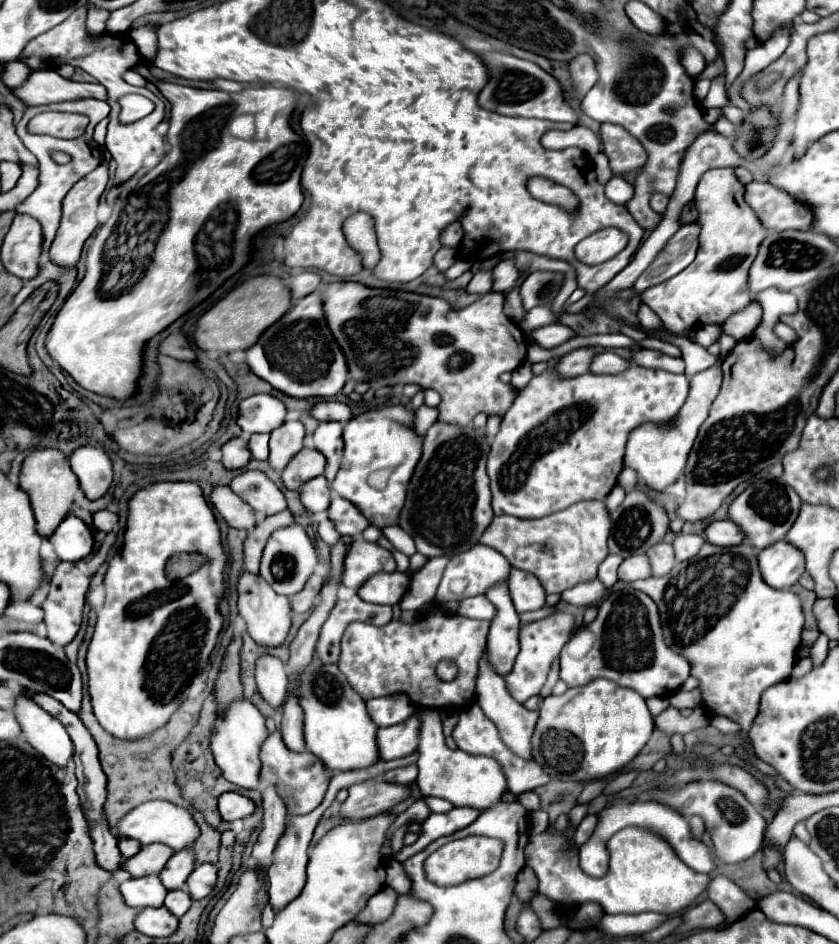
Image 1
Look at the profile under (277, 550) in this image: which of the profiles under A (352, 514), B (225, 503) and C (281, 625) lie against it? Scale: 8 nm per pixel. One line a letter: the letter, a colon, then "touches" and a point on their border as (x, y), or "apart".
A: apart
B: apart
C: touches (272, 588)

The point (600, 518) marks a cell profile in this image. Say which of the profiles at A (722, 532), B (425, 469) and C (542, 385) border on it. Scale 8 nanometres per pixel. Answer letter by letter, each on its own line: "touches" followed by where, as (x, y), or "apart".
A: apart
B: touches (486, 530)
C: touches (552, 512)

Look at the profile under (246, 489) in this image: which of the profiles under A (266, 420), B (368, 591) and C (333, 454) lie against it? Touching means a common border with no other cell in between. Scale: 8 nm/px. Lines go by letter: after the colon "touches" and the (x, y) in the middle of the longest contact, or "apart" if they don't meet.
A: apart
B: apart
C: apart

